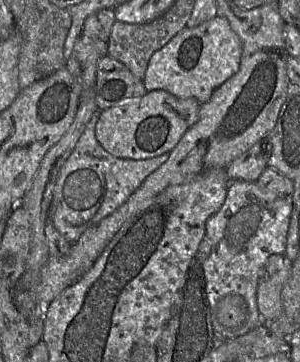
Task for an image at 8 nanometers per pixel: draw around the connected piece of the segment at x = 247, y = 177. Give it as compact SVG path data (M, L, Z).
M265 138L257 141L250 149L234 159L226 172L230 181L255 182L267 168L270 145Z

